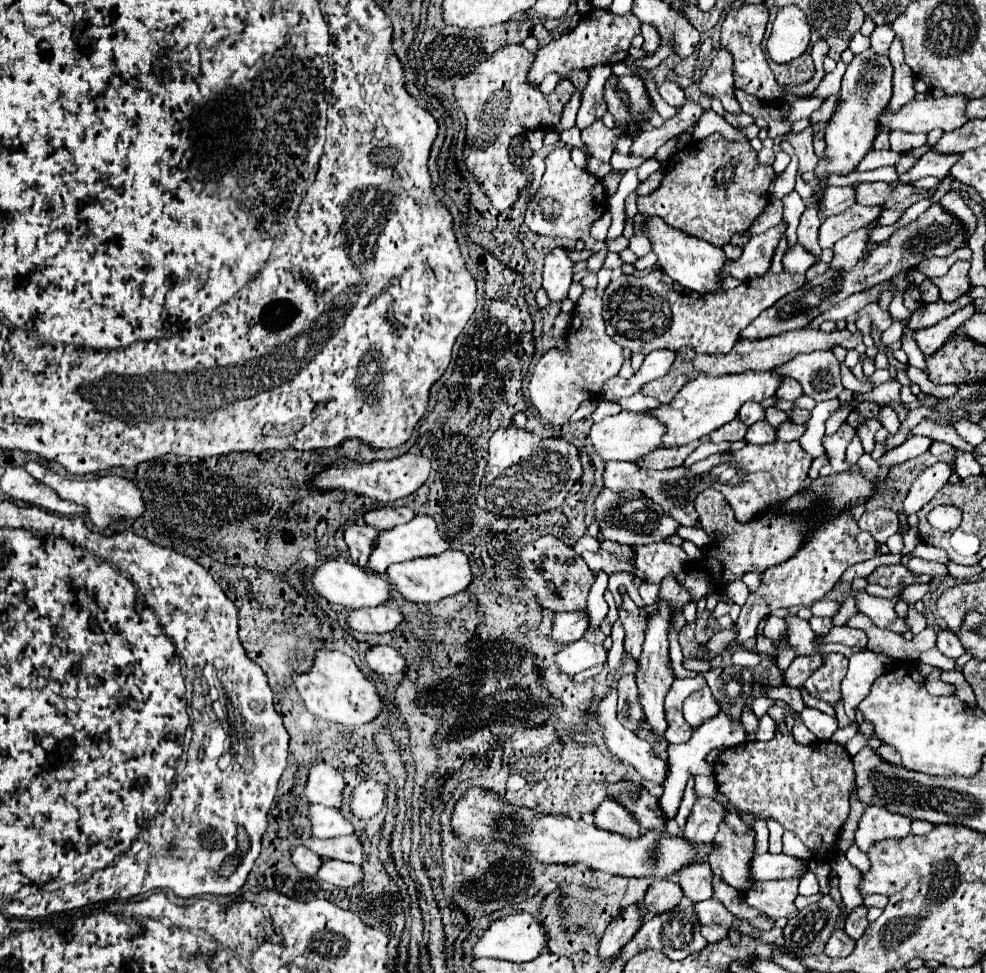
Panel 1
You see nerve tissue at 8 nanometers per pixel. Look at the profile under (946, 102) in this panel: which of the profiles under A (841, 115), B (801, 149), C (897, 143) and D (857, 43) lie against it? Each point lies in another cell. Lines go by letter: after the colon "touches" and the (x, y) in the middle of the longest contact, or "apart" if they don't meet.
A: touches (879, 119)
B: apart
C: touches (907, 131)
D: apart

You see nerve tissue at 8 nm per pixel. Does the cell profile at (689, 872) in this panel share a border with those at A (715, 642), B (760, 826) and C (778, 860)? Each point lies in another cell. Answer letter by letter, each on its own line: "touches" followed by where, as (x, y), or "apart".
A: apart
B: apart
C: apart

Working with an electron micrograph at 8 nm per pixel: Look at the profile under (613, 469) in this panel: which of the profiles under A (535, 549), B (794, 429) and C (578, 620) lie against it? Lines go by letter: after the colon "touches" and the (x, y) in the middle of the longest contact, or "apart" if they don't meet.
A: apart
B: touches (787, 442)
C: apart

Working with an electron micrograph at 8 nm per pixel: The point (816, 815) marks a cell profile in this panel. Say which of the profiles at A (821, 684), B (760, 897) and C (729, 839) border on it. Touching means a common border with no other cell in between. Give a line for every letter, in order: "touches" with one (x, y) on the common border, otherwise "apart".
A: apart
B: apart
C: touches (745, 821)

